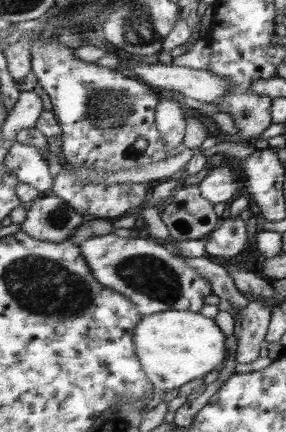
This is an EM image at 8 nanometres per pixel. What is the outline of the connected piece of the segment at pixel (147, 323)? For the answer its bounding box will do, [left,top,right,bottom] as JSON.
[133,311,232,392]

